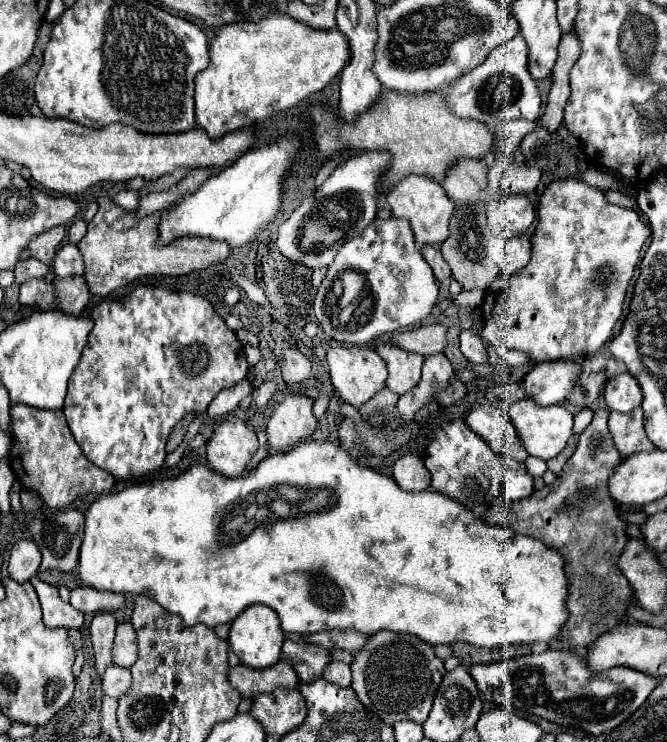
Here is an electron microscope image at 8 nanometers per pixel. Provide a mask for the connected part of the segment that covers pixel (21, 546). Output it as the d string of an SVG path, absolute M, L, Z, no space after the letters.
M21 539L11 549L9 575L15 581L25 583L37 573L39 563L41 563L41 555L39 555L39 549L35 547L35 541L33 539Z

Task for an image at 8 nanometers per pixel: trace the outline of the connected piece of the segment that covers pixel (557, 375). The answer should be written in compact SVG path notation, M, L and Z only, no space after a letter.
M585 357L537 363L523 377L523 391L539 405L561 405L571 389L571 381L581 373Z

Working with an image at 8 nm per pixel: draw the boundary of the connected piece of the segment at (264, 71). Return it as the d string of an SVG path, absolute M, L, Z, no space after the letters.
M275 11L259 23L243 21L223 25L211 41L209 53L209 67L195 77L195 117L197 125L203 127L211 139L221 139L235 129L263 121L273 113L287 111L315 91L321 91L347 65L351 51L347 39L343 39L343 33L337 27L331 31L315 31L313 27L291 19L291 15Z

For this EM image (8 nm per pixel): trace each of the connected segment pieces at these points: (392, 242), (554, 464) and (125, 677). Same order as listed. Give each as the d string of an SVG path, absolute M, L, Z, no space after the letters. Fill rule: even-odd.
M391 217L387 221L375 219L371 225L365 227L365 231L359 237L341 245L335 261L329 265L327 277L321 281L317 289L313 309L317 315L319 327L327 337L341 341L345 345L349 343L367 345L385 333L395 333L399 329L405 329L423 321L431 313L437 301L437 295L439 295L439 289L437 289L433 271L415 245L411 225L407 223L407 219ZM347 269L359 271L359 275L363 277L363 287L359 289L359 299L343 307L341 313L333 317L333 303L331 303L333 277L339 277L339 271L347 271Z
M571 435L571 439L569 439L567 447L565 447L557 457L549 459L549 461L547 461L547 467L549 467L555 475L559 475L559 471L563 469L563 465L565 465L565 463L567 463L567 459L571 457L571 453L575 451L575 447L577 447L577 435Z
M119 665L107 667L107 671L101 677L101 689L113 699L119 699L127 689L131 687L131 673L129 669L123 669Z

